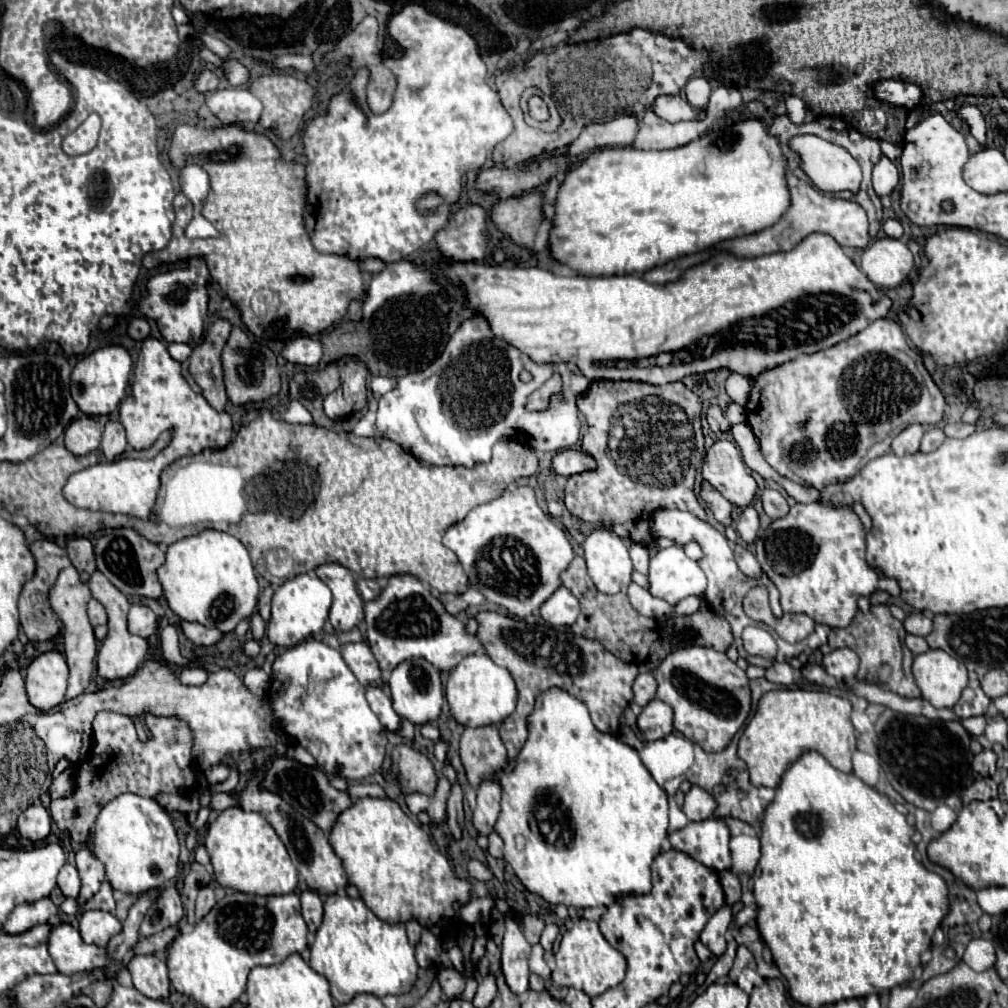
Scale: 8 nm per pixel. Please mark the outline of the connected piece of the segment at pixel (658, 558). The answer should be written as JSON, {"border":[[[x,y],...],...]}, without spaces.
{"border":[[[679,546],[659,550],[649,564],[649,592],[671,604],[687,596],[699,596],[707,588],[701,566],[691,560]]]}

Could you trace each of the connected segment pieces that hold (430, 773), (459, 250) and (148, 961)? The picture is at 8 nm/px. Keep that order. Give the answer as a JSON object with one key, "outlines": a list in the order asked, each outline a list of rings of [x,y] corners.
{"outlines":[[[[401,744],[397,748],[399,748],[399,760],[397,760],[399,784],[403,794],[419,792],[431,796],[437,788],[437,774],[433,762],[411,746]]],[[[469,204],[455,212],[449,224],[435,236],[439,252],[455,262],[479,262],[485,256],[487,240],[483,230],[487,226],[487,212],[481,206]]],[[[135,956],[127,964],[135,988],[147,998],[169,998],[171,980],[165,962],[155,956]]]]}

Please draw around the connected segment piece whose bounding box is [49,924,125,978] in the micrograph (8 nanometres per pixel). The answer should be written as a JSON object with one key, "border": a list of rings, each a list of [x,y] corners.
{"border":[[[59,924],[49,936],[49,954],[61,974],[77,974],[103,968],[107,978],[115,978],[125,966],[111,966],[107,950],[99,946],[89,946],[81,940],[79,930],[71,924]]]}

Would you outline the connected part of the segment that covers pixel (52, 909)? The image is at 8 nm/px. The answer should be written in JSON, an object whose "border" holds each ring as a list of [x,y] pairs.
{"border":[[[41,898],[37,902],[25,902],[25,904],[19,904],[11,914],[9,914],[9,920],[5,922],[3,930],[9,932],[9,934],[21,934],[37,924],[43,924],[43,922],[49,922],[51,916],[57,914],[57,906],[49,900],[49,898]]]}

